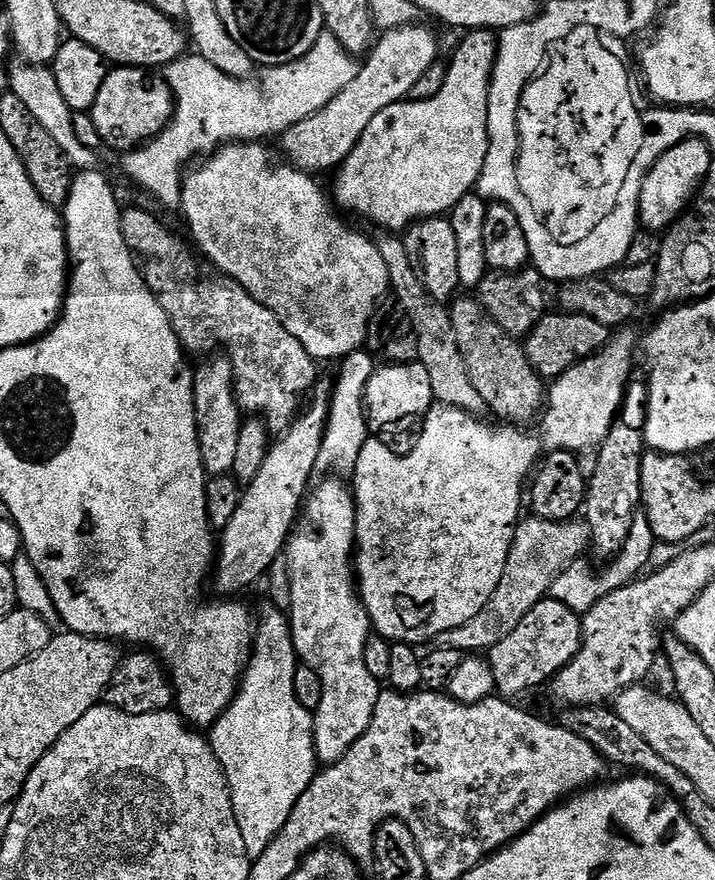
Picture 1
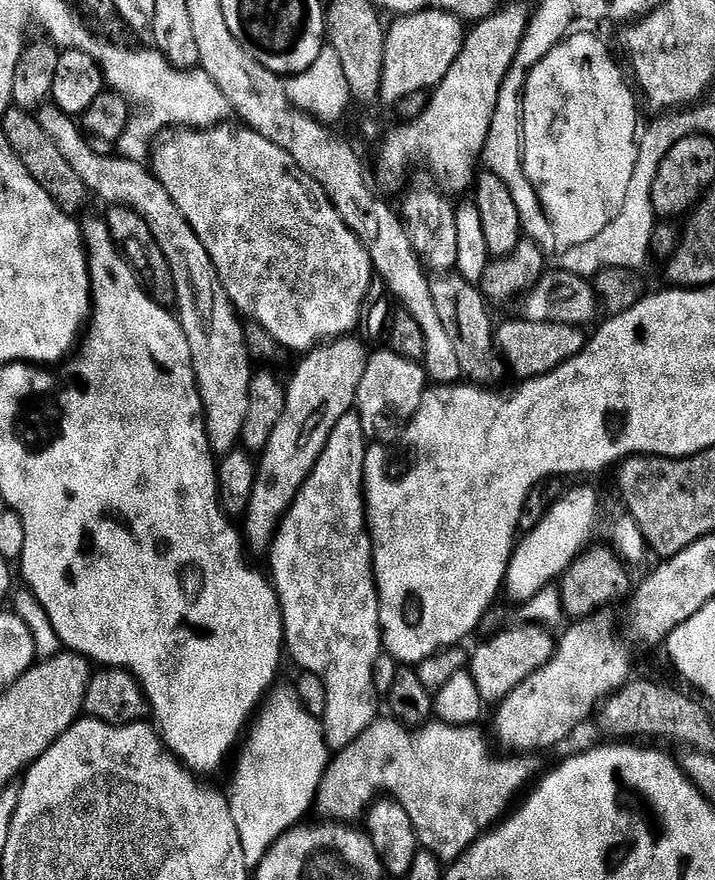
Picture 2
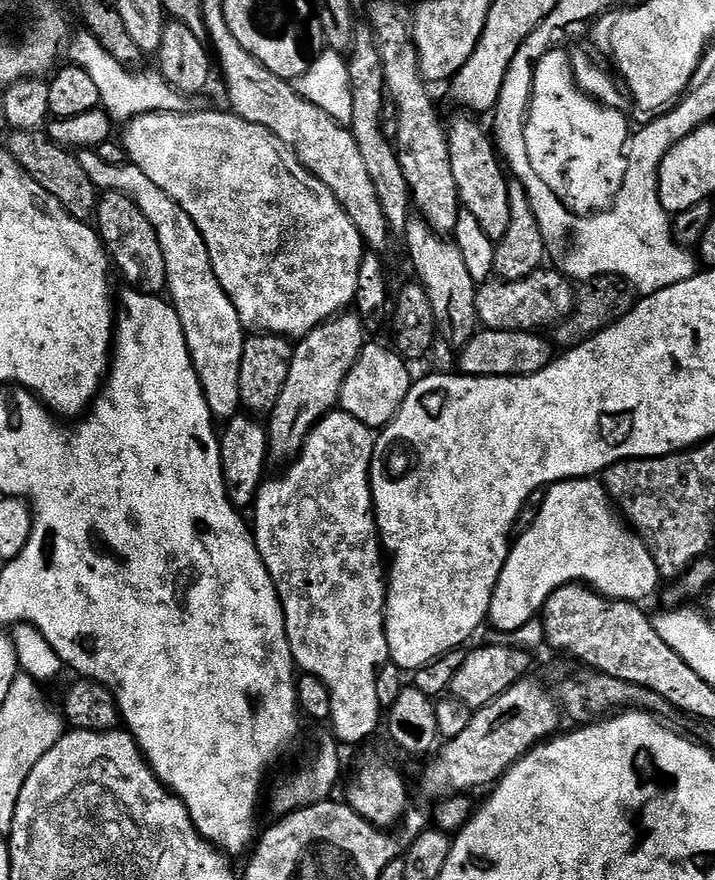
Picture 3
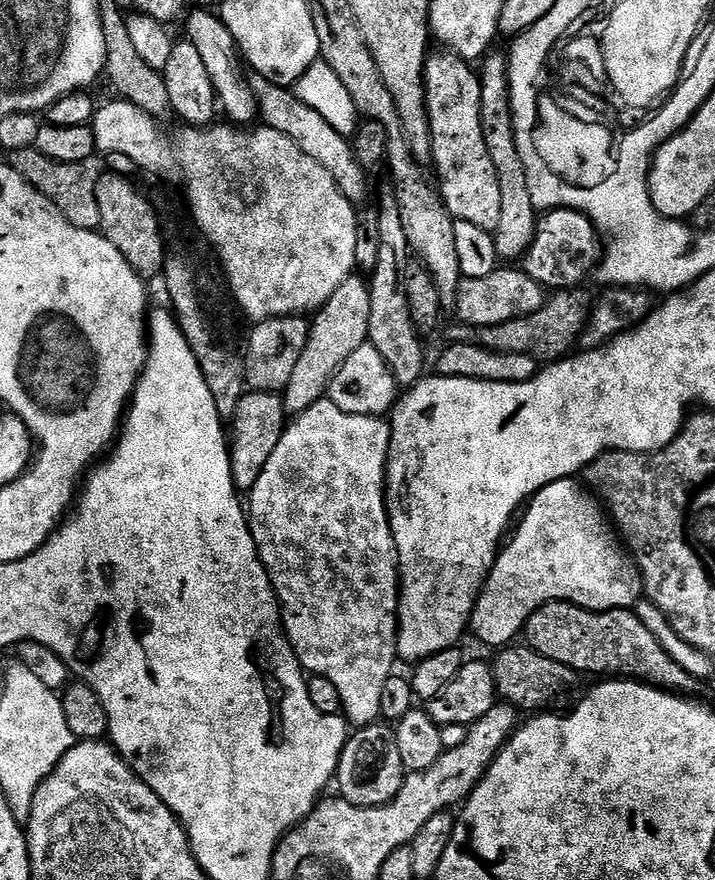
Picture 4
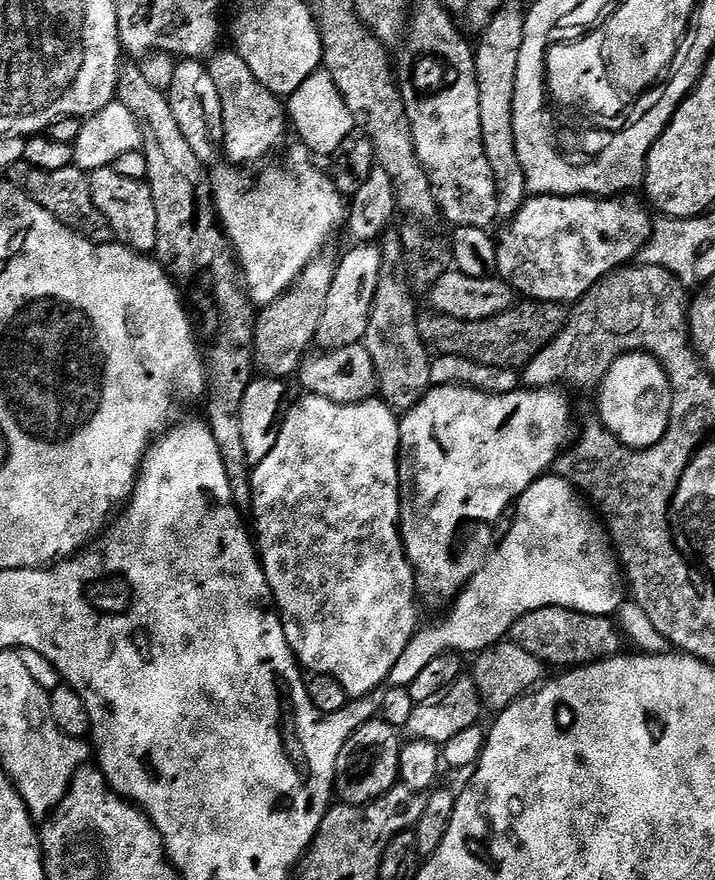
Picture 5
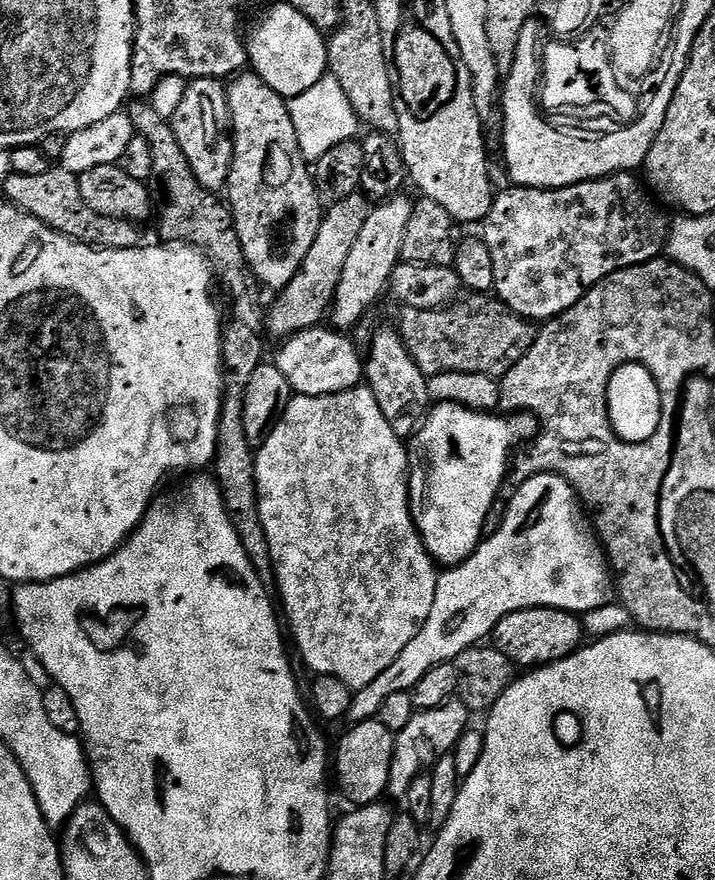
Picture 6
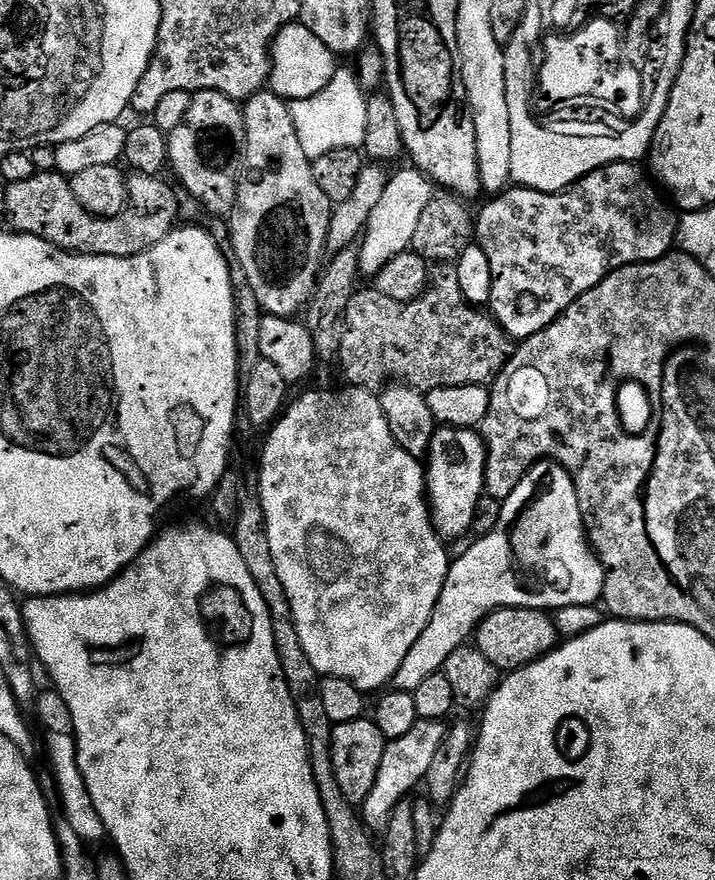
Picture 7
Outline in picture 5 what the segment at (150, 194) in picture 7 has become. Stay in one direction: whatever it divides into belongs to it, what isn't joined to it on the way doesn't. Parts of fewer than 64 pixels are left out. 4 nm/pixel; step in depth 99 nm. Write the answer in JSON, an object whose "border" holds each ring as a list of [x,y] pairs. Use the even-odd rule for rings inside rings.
{"border":[[[20,160],[6,169],[7,179],[22,189],[26,195],[38,206],[50,210],[58,222],[62,222],[71,232],[77,236],[85,236],[87,240],[95,240],[98,244],[109,243],[114,233],[110,222],[94,206],[94,198],[90,194],[89,173],[83,172],[78,167],[63,168],[62,170],[40,170],[38,166],[32,166],[30,162]]]}

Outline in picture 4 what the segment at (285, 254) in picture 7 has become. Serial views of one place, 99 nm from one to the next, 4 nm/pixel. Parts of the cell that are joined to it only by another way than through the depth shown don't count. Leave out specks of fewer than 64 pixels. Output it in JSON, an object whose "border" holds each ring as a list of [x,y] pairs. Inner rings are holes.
{"border":[[[189,11],[183,21],[183,23],[185,22],[184,28],[188,31],[186,40],[187,43],[194,46],[194,50],[198,50],[198,55],[206,66],[210,86],[214,86],[219,111],[222,113],[223,119],[233,126],[255,125],[260,107],[254,98],[254,90],[248,85],[246,64],[241,57],[240,49],[236,47],[234,34],[230,34],[230,30],[215,11],[200,11]]]}

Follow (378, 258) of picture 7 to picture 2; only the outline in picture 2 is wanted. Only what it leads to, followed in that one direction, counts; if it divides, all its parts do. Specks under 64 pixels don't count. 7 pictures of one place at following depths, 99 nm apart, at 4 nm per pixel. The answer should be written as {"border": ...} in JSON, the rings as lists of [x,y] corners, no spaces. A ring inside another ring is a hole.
{"border":[[[349,334],[339,336],[337,340],[326,340],[317,344],[310,352],[299,357],[300,365],[292,372],[292,381],[286,384],[286,406],[282,410],[282,418],[278,418],[278,426],[274,426],[274,434],[263,452],[259,453],[256,466],[254,494],[250,494],[250,506],[242,517],[242,539],[247,551],[267,553],[272,547],[272,539],[280,529],[280,521],[288,513],[288,508],[306,482],[306,478],[314,470],[334,426],[356,406],[358,386],[362,382],[362,374],[366,374],[366,362],[370,355],[363,339]]]}

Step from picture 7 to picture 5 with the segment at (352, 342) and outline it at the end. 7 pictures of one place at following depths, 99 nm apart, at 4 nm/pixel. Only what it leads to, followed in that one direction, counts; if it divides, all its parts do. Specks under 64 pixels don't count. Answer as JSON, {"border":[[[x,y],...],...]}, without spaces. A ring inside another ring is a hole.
{"border":[[[517,302],[510,310],[498,314],[494,318],[486,318],[482,322],[462,322],[458,318],[439,314],[424,314],[420,317],[420,333],[424,345],[436,356],[458,354],[462,358],[470,358],[474,362],[482,362],[482,366],[498,366],[499,368],[523,369],[547,344],[554,342],[558,334],[566,326],[569,309],[563,304],[541,304],[539,302]]]}

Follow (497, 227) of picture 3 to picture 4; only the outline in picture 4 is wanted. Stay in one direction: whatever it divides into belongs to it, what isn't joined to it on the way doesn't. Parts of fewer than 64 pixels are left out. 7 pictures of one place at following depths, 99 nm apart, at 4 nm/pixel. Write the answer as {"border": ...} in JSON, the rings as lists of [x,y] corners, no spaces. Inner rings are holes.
{"border":[[[433,51],[424,64],[424,93],[432,135],[432,164],[434,169],[436,168],[438,191],[453,220],[470,222],[492,233],[500,220],[502,197],[498,190],[498,174],[494,174],[494,162],[490,162],[490,154],[486,151],[486,142],[482,138],[480,77],[477,69],[455,52],[439,51]]]}

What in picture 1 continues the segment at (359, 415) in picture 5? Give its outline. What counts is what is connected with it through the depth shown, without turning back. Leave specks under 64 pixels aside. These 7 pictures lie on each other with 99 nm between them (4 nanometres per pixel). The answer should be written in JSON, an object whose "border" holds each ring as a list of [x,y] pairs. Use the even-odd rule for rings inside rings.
{"border":[[[324,478],[321,484],[317,483],[311,489],[310,495],[307,497],[306,503],[302,508],[302,521],[297,523],[294,528],[294,535],[289,539],[286,545],[286,561],[288,566],[289,586],[290,586],[290,623],[292,625],[292,641],[296,647],[296,655],[305,665],[312,667],[322,684],[322,700],[317,706],[312,718],[314,726],[314,750],[316,751],[317,761],[321,765],[327,766],[337,764],[346,754],[346,750],[350,750],[350,746],[354,746],[354,742],[358,742],[358,738],[362,738],[362,734],[366,734],[366,730],[370,726],[370,718],[374,718],[374,706],[378,702],[382,691],[381,681],[375,680],[370,674],[370,670],[366,670],[366,662],[364,661],[364,651],[366,650],[366,642],[369,636],[373,635],[374,629],[372,619],[368,617],[366,606],[360,600],[358,595],[358,581],[354,575],[354,547],[356,543],[356,501],[354,492],[351,487],[348,488],[343,484],[340,478]]]}

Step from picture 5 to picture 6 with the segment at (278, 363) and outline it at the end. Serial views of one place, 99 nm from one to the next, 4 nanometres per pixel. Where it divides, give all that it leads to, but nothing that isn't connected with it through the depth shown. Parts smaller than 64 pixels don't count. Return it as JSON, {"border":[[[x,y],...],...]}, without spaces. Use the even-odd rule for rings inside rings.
{"border":[[[360,190],[348,198],[333,200],[327,205],[326,211],[320,217],[318,235],[314,237],[314,242],[306,253],[306,262],[302,262],[298,274],[290,278],[286,287],[279,289],[277,296],[280,297],[273,304],[271,301],[267,309],[268,336],[271,339],[283,342],[302,330],[325,323],[332,302],[336,298],[338,282],[342,282],[342,269],[346,267],[346,258],[354,246],[354,241],[358,239],[362,226],[366,226],[369,211],[370,200]]]}

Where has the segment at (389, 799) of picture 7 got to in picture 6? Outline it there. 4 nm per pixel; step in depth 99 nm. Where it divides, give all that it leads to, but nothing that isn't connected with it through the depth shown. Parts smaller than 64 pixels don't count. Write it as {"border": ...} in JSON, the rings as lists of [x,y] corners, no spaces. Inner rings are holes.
{"border":[[[459,698],[446,701],[442,706],[434,706],[434,710],[417,710],[402,730],[395,733],[396,745],[394,758],[390,762],[390,782],[387,795],[403,801],[410,790],[410,782],[415,776],[427,773],[443,756],[453,751],[452,747],[464,736],[468,728],[470,713]]]}

